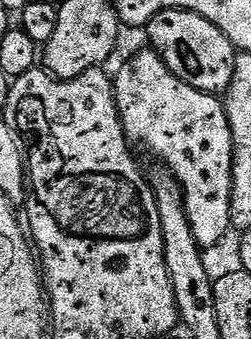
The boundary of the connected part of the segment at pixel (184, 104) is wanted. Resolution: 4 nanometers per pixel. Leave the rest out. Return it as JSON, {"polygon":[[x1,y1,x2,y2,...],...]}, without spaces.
{"polygon":[[151,47,137,53,113,77,117,116,130,146,146,149,172,173,181,185,187,219,202,250,212,247,231,229,231,191,233,190,233,136,220,96,204,93,179,79]]}

